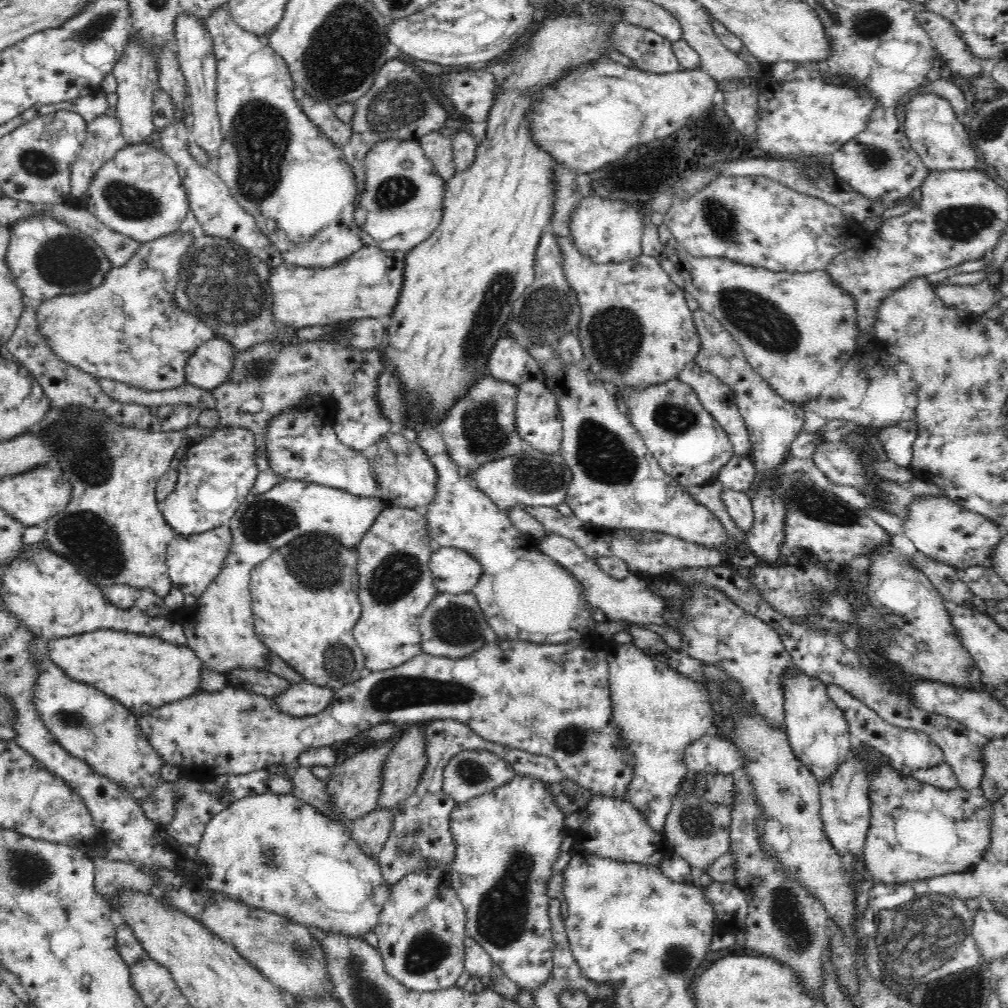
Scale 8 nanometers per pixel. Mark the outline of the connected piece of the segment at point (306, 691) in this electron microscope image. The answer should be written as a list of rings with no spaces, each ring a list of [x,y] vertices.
[[[306,682],[290,683],[285,691],[273,699],[280,712],[294,718],[314,716],[321,713],[332,700],[335,690]]]

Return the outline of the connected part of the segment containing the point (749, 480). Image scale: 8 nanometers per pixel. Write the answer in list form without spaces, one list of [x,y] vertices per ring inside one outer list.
[[[735,454],[729,461],[720,470],[719,482],[726,489],[750,493],[757,473],[752,458],[750,455]]]

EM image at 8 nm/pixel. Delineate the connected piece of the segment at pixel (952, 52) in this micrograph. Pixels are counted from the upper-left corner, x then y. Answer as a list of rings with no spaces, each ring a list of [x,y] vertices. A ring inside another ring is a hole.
[[[922,11],[915,16],[919,25],[929,34],[931,44],[938,52],[939,59],[944,68],[952,68],[962,76],[980,76],[983,71],[991,67],[993,62],[999,60],[982,60],[976,58],[961,39],[956,27],[947,19],[932,12]]]

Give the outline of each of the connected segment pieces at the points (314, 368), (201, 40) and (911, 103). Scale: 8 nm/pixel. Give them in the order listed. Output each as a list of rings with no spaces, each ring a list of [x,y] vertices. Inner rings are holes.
[[[333,340],[299,341],[288,345],[262,341],[245,351],[236,350],[229,379],[210,390],[219,413],[219,424],[212,431],[238,427],[254,433],[255,461],[259,474],[251,492],[264,494],[284,480],[272,473],[267,461],[266,428],[274,416],[284,410],[292,410],[306,395],[320,393],[334,401],[338,408],[333,420],[334,431],[339,442],[348,448],[363,451],[388,435],[389,420],[382,415],[376,397],[376,379],[384,371],[384,366],[380,349],[360,350]],[[250,398],[259,398],[264,407],[258,414],[240,414],[239,408]]]
[[[181,11],[175,18],[175,40],[177,58],[187,80],[187,88],[191,97],[191,116],[189,138],[196,141],[200,148],[208,153],[213,165],[216,164],[223,136],[220,126],[220,115],[216,109],[216,94],[218,94],[218,73],[216,56],[214,55],[214,41],[206,28],[205,21]]]
[[[922,86],[916,94],[908,96],[908,102],[898,102],[897,106],[902,106],[905,114],[905,131],[910,143],[910,146],[918,153],[925,167],[929,170],[970,170],[974,169],[978,162],[978,152],[970,144],[971,137],[968,130],[960,123],[952,105],[942,95],[936,93],[920,93]]]

